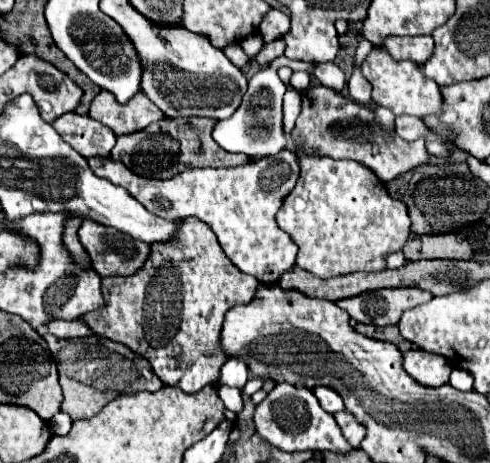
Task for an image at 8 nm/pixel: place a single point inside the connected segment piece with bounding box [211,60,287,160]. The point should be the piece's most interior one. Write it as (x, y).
(255, 129)

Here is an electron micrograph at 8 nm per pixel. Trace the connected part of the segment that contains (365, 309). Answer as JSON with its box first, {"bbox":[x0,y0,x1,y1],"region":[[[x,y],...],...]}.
{"bbox":[337,288,431,326],"region":[[[383,288],[343,298],[337,302],[337,306],[359,324],[389,326],[397,324],[405,310],[429,302],[431,298],[431,292],[419,288]]]}

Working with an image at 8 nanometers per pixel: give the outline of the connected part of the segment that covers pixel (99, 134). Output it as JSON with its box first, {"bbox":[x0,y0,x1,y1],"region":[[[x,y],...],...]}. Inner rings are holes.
{"bbox":[53,112,115,158],"region":[[[69,112],[55,120],[53,128],[65,142],[69,142],[85,158],[93,156],[107,158],[111,148],[115,146],[115,134],[89,116]]]}

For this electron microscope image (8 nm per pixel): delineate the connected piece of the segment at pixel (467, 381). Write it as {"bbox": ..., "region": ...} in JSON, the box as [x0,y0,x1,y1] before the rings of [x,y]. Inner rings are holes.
{"bbox":[449,368,473,390],"region":[[[453,368],[449,384],[451,384],[453,388],[459,388],[459,390],[471,390],[471,388],[473,388],[471,374],[469,374],[469,372],[463,372],[461,368],[459,368],[459,370],[457,370],[457,368]]]}

